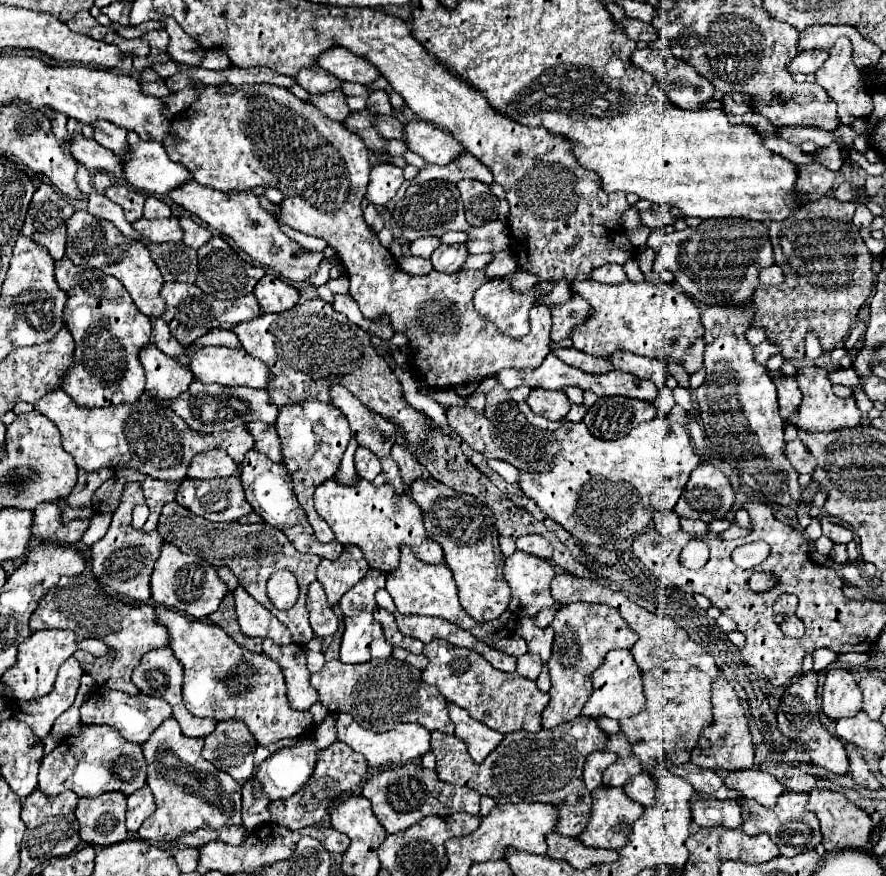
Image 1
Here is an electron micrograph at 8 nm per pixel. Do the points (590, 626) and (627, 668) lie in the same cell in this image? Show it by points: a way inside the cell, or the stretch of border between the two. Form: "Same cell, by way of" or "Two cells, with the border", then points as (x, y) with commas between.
Two cells, with the border (582, 714), (585, 703), (589, 701), (594, 691), (591, 681), (592, 674), (604, 663), (607, 653), (615, 649), (631, 650)

